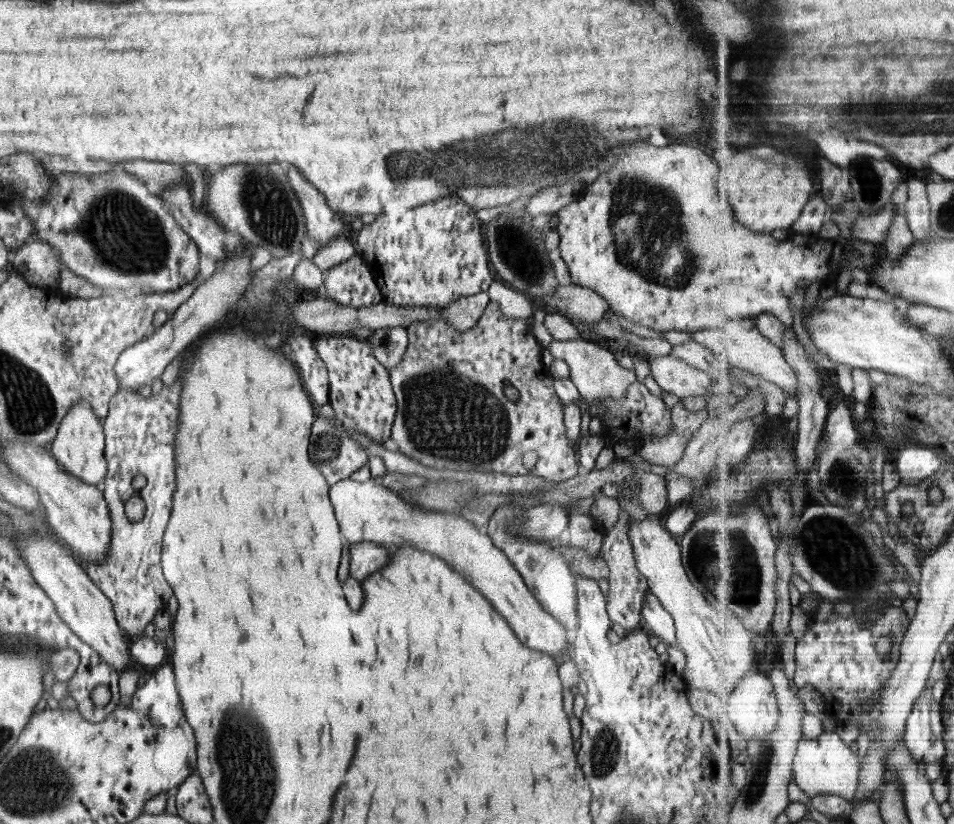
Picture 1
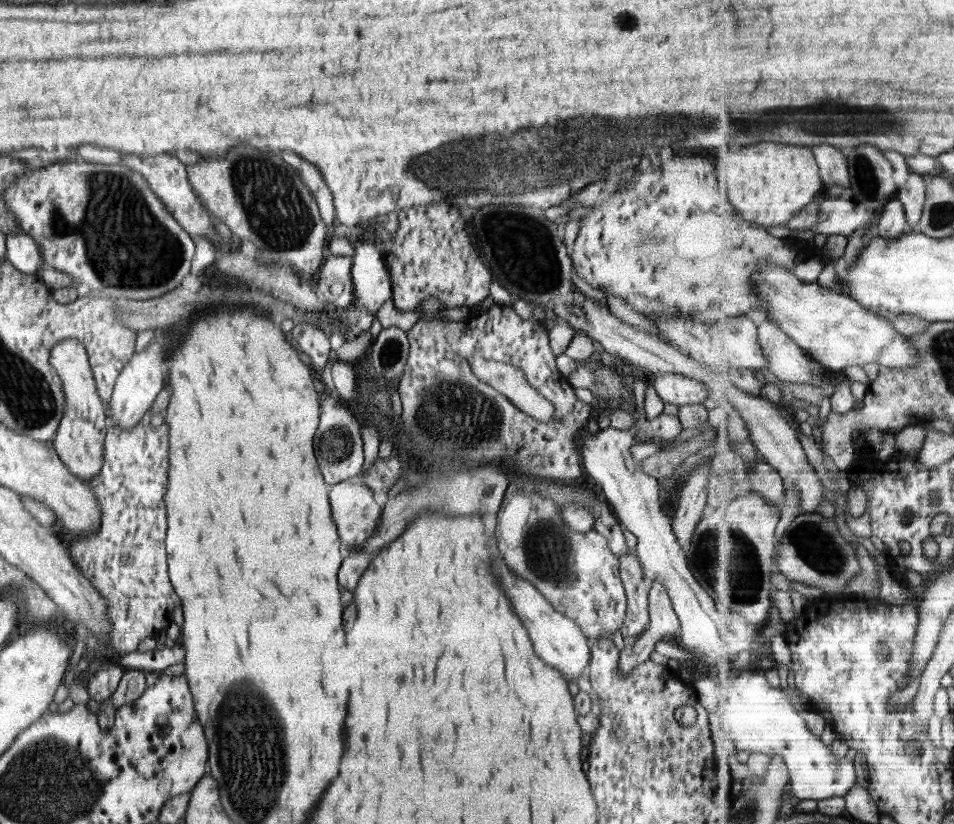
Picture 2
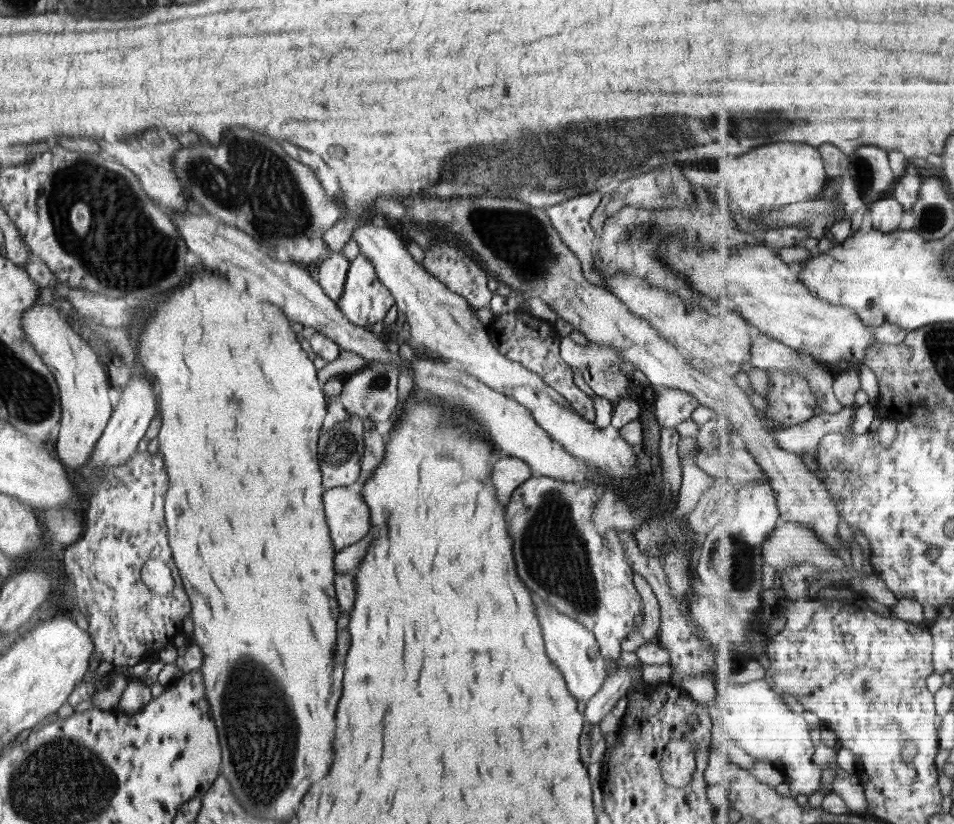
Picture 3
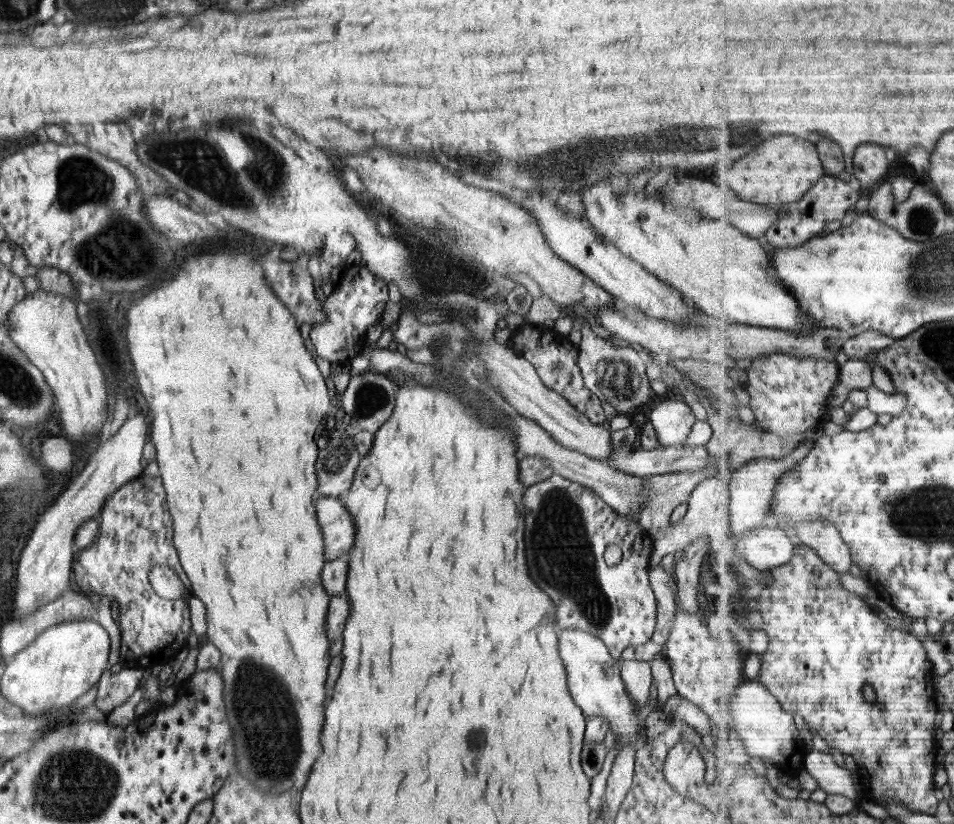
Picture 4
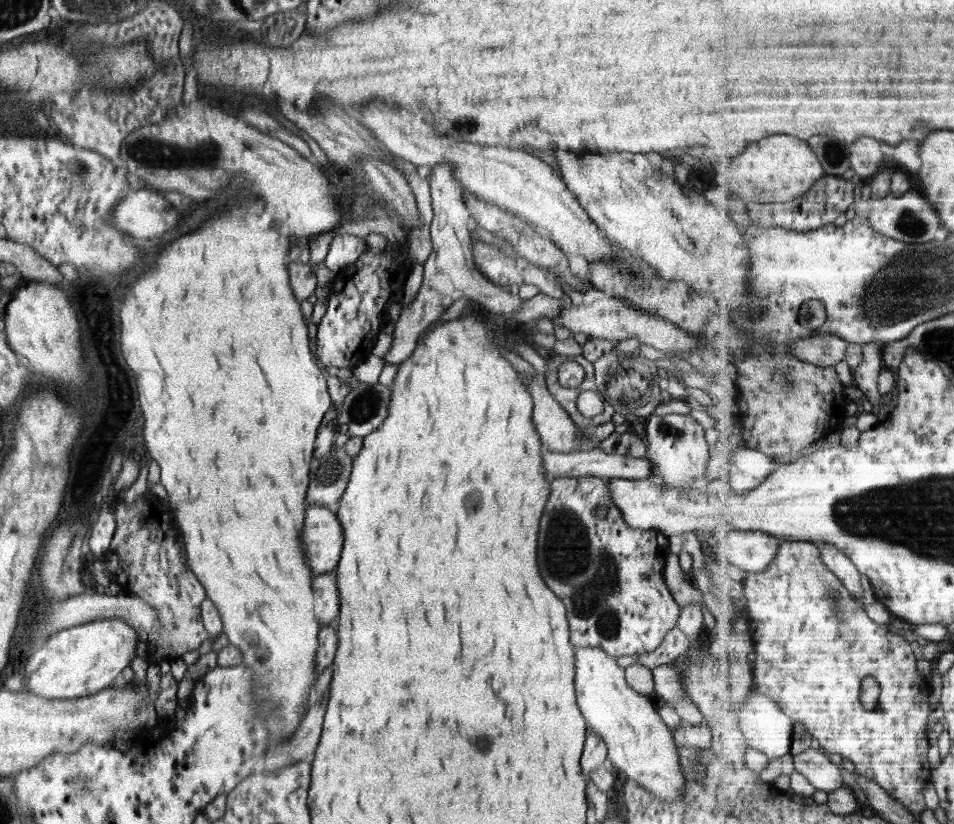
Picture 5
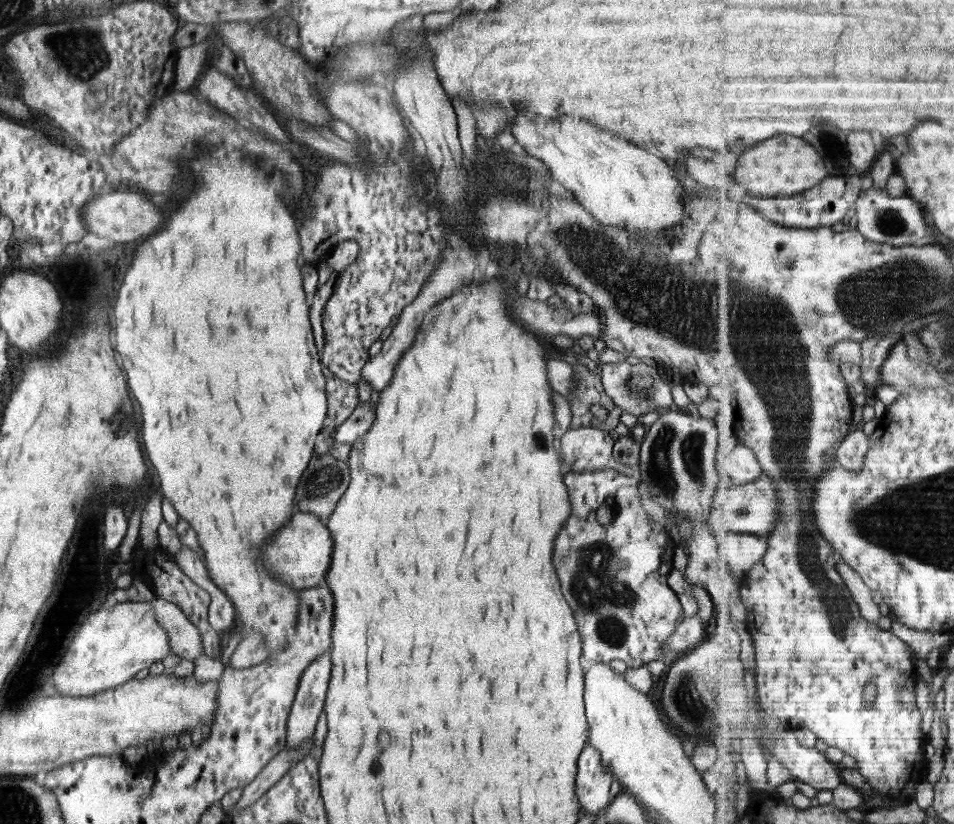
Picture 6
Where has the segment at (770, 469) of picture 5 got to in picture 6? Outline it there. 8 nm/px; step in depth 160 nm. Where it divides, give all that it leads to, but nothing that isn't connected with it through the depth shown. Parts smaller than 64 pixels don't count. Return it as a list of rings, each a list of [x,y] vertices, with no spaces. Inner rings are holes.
[[[730,431],[730,439],[722,440],[730,443],[722,444],[717,449],[715,469],[722,476],[730,473],[734,477],[735,486],[756,482],[765,473],[764,465],[753,448],[745,444],[732,444],[736,437],[738,436]]]

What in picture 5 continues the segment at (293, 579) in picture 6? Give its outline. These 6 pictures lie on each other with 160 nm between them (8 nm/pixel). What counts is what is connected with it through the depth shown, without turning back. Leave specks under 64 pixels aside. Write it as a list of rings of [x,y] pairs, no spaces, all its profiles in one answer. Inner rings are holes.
[[[311,505],[304,514],[301,549],[313,577],[330,574],[336,568],[343,549],[343,528],[336,510]]]

